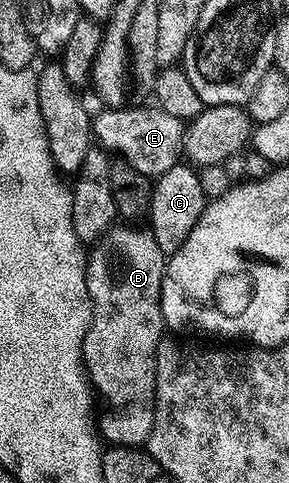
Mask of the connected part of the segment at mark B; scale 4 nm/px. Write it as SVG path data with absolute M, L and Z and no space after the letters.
M116 223L111 229L106 230L100 238L91 246L86 257L84 270L86 271L86 287L92 300L92 322L88 328L88 334L84 340L84 368L88 375L88 380L94 390L95 396L104 400L104 410L98 413L98 433L105 442L112 445L126 445L129 447L140 447L147 442L152 424L154 423L154 407L156 406L156 352L160 338L165 336L166 326L162 307L160 306L160 296L162 295L162 283L166 276L166 255L154 243L154 235L151 228L143 227L139 229L136 223Z

